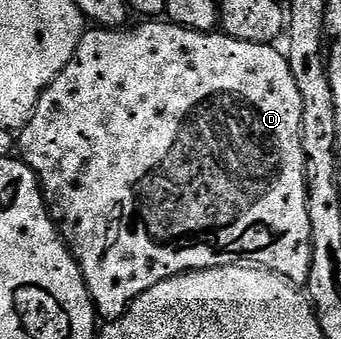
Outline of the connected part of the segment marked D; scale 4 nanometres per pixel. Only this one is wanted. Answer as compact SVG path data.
M144 21L144 24L142 24L142 25L141 25L141 27L132 27L132 28L131 28L131 27L132 27L132 26L129 26L129 27L128 27L128 28L127 28L127 29L93 29L93 30L94 30L94 31L92 31L92 29L88 29L88 30L85 30L85 33L84 33L84 35L83 35L83 37L81 37L81 39L80 39L80 44L79 44L79 45L78 45L78 49L77 49L77 50L76 50L76 52L75 52L75 53L74 53L74 57L73 57L73 58L72 58L72 60L70 60L70 62L69 62L69 63L67 63L67 65L65 65L65 67L64 67L64 68L63 68L63 69L62 69L62 73L58 73L58 77L54 77L54 81L53 81L53 82L52 82L52 84L51 84L51 85L49 85L49 86L48 86L48 87L47 87L47 89L46 89L46 90L44 90L44 92L43 92L43 93L42 93L42 97L41 97L41 98L40 98L40 100L39 100L39 101L38 101L38 105L37 105L37 106L36 106L36 108L35 108L35 109L34 109L34 113L33 113L33 114L32 114L32 116L30 116L30 118L29 118L29 119L28 119L28 123L27 123L27 125L25 125L25 127L23 127L23 129L22 129L22 130L21 130L21 131L20 131L20 132L19 132L19 135L18 135L18 151L19 151L19 154L20 154L20 155L21 155L21 156L22 156L22 158L23 158L23 161L24 161L24 164L25 164L25 165L26 165L26 166L28 166L28 167L29 167L29 169L30 169L30 170L31 170L31 171L32 171L32 172L34 172L34 174L36 174L36 177L37 177L37 179L39 179L39 181L40 181L40 185L41 185L41 188L42 188L42 190L43 190L43 193L44 193L44 201L45 201L45 203L47 203L47 205L48 205L48 209L49 209L49 212L50 212L50 214L51 214L51 216L52 216L52 219L53 219L53 220L54 220L54 222L56 222L56 230L57 230L57 231L59 231L59 233L60 233L60 237L61 237L61 239L63 239L63 240L64 240L64 242L65 242L65 243L67 243L67 244L68 244L68 250L69 250L69 251L71 251L71 252L72 252L72 256L74 256L74 257L75 257L75 258L76 258L76 263L77 263L77 264L78 264L78 265L79 265L79 267L80 267L80 272L81 272L81 273L82 273L82 274L84 274L84 280L85 280L85 281L86 281L86 285L87 285L87 286L88 286L88 292L89 292L89 293L91 293L91 294L92 294L92 302L93 302L93 303L95 303L95 305L96 305L96 309L97 309L97 312L98 312L98 315L99 315L99 318L100 318L100 319L101 319L101 320L104 320L104 321L111 321L111 320L113 320L113 319L117 319L117 317L118 317L118 316L120 316L120 315L125 315L125 314L126 314L126 313L127 313L127 312L128 312L128 306L129 306L129 305L131 305L131 304L132 304L132 303L133 303L133 302L134 302L134 301L135 301L135 299L136 299L136 298L137 298L137 297L139 297L139 296L140 296L140 295L141 295L141 294L142 294L142 293L146 293L146 292L147 292L147 291L149 291L149 290L150 290L150 289L154 289L154 285L158 285L158 284L159 284L159 283L161 283L161 282L162 282L162 281L166 281L166 280L167 280L167 279L172 279L172 278L173 278L173 277L174 277L174 276L175 276L175 275L184 275L184 274L185 274L185 273L187 273L187 272L188 272L188 271L209 271L209 270L210 270L210 269L214 269L214 268L215 268L215 267L239 267L239 266L241 266L241 265L251 265L251 266L253 266L253 267L259 267L259 268L261 268L261 269L263 269L263 270L265 270L265 271L273 271L273 273L274 273L274 274L276 274L276 275L282 275L282 276L284 276L284 278L285 278L285 279L287 279L287 280L288 280L288 282L289 282L289 283L291 283L291 284L293 284L293 285L304 285L304 284L307 284L307 281L308 281L308 274L310 274L310 273L311 273L311 272L312 272L312 225L311 225L311 221L310 221L310 209L309 209L309 208L308 208L308 178L307 178L307 177L306 177L306 157L305 157L305 156L304 156L304 145L303 145L303 141L302 141L302 127L303 127L303 125L302 125L302 115L303 115L303 113L304 113L304 98L303 98L303 97L302 97L302 93L301 93L301 92L300 92L300 90L299 90L299 89L298 89L298 81L296 81L296 80L295 80L295 79L294 79L294 73L293 73L293 72L292 72L292 70L291 70L291 69L290 69L290 65L289 65L289 64L288 64L288 57L287 57L287 54L285 54L285 52L284 52L284 51L283 51L283 50L280 50L280 51L275 51L275 50L276 50L276 49L277 49L277 48L276 48L276 47L275 47L275 46L272 46L272 45L269 45L269 44L266 44L266 43L251 43L251 42L250 42L250 41L238 41L238 40L237 40L237 39L232 39L232 38L231 38L231 37L229 37L229 35L225 35L225 34L223 34L223 33L209 33L209 32L206 32L206 31L191 31L191 30L190 30L190 29L186 29L186 28L185 28L185 27L179 27L179 25L177 25L177 24L176 24L176 23L173 23L173 22L171 22L171 21Z

